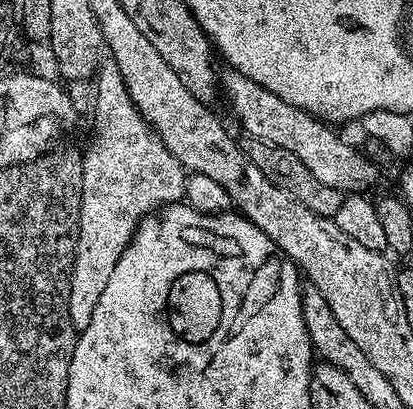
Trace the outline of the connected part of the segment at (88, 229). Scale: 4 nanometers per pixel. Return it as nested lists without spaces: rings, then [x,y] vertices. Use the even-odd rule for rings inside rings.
[[[107,57],[100,62],[96,70],[96,83],[97,97],[93,109],[95,138],[83,153],[79,238],[75,262],[71,268],[69,291],[69,319],[79,331],[89,327],[89,319],[93,319],[93,311],[97,308],[97,299],[101,299],[101,291],[105,291],[109,275],[113,275],[113,267],[117,267],[117,259],[121,259],[125,247],[134,237],[135,228],[144,217],[154,214],[160,207],[182,202],[188,178],[182,163],[165,147],[163,140],[155,134],[134,105],[112,58]]]

